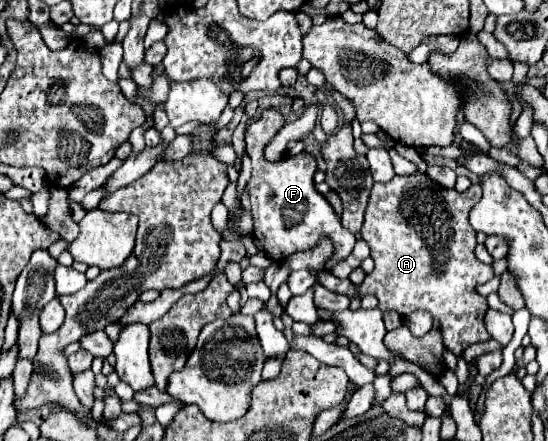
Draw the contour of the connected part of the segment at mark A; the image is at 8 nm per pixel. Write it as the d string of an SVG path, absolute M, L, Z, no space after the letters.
M423 172L413 176L395 176L387 184L373 184L369 204L365 210L365 222L361 228L361 238L371 248L371 258L375 262L375 270L365 276L361 286L353 286L349 280L341 280L333 276L331 272L313 272L321 286L325 286L331 292L347 294L353 298L355 294L365 296L373 294L379 298L379 308L383 310L395 310L401 316L409 316L415 310L427 310L433 314L433 318L439 322L439 328L443 332L445 346L457 356L463 356L463 350L475 342L489 340L489 332L483 324L483 316L487 310L487 298L479 296L475 292L475 286L481 282L487 282L493 278L493 268L489 264L483 264L475 258L473 250L477 246L475 230L469 224L469 210L473 204L477 204L481 198L481 186L473 184L467 192L447 190L429 180Z

